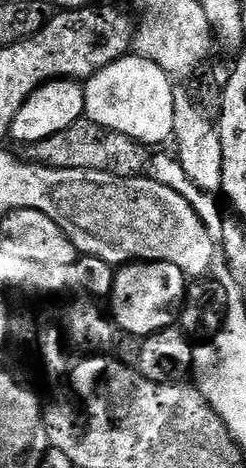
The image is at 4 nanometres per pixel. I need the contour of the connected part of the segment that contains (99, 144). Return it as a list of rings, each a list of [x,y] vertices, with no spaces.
[[[89,119],[72,123],[48,139],[25,146],[25,160],[33,161],[49,169],[91,169],[101,173],[111,173],[117,177],[136,177],[147,168],[148,149],[140,141],[133,141],[128,135],[105,129]]]

